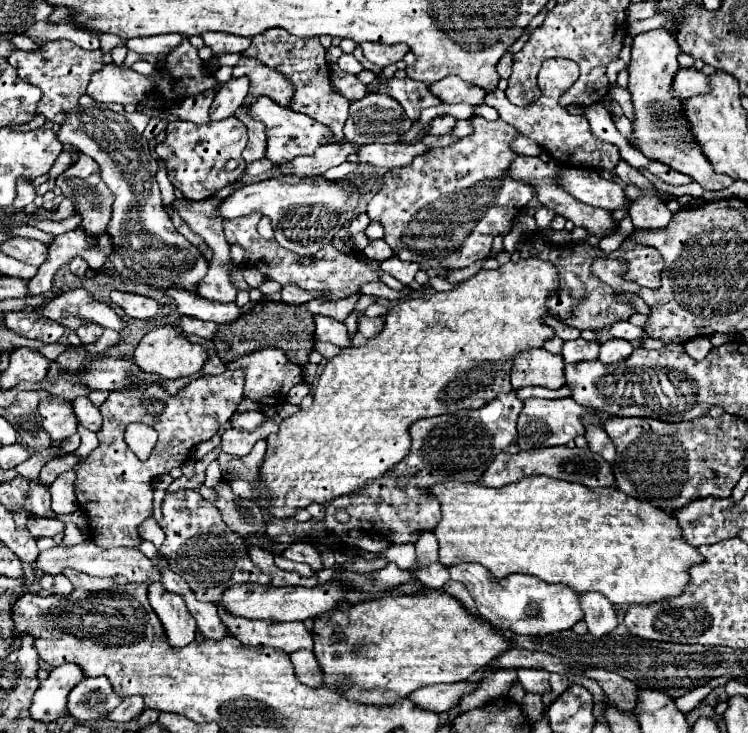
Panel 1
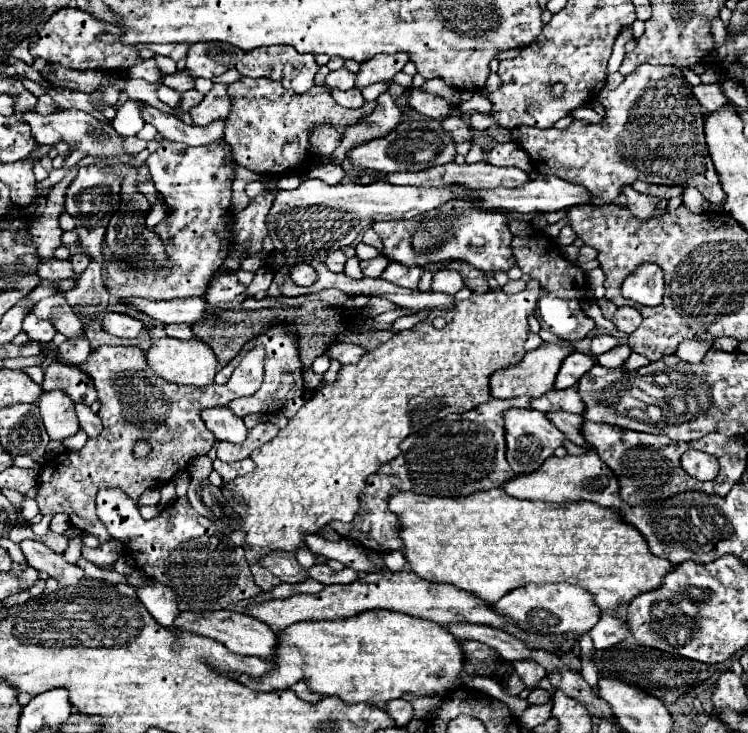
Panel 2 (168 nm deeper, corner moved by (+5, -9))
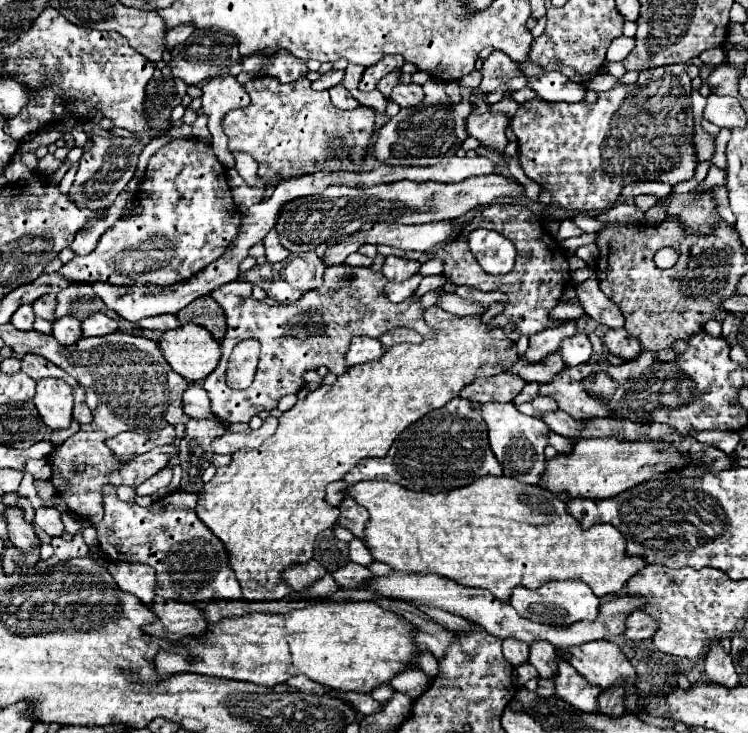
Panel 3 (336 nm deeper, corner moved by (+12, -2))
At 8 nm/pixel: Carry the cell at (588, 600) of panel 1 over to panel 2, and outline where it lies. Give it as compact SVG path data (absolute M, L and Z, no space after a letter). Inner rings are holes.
M603 612L601 620L591 628L589 636L597 650L607 650L607 648L617 646L621 640L629 636L629 626L625 620L619 620L611 616L609 612Z

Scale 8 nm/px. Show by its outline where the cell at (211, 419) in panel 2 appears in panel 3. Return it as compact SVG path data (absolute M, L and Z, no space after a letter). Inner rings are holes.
M194 383L192 387L188 387L184 391L184 413L194 417L194 419L214 419L220 421L220 417L216 417L210 409L210 399L206 395L206 389L200 387L198 383Z

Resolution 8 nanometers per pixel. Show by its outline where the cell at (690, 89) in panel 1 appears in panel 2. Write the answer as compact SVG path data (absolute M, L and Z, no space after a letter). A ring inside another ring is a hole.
M715 82L715 84L699 84L699 86L693 88L693 94L707 112L715 112L717 108L721 108L723 104L729 102L725 98L723 86L719 82Z

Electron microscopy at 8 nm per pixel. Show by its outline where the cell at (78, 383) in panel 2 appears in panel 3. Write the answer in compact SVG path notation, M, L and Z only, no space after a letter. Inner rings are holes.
M24 355L22 357L22 371L32 377L34 381L40 381L42 377L62 377L64 381L68 381L68 385L72 385L72 389L78 387L78 381L72 379L70 375L66 375L60 367L52 365L48 359L40 357L40 355Z

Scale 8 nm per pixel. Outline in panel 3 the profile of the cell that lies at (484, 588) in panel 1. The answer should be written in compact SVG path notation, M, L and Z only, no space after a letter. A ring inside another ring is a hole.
M548 581L538 589L528 589L518 585L510 597L510 605L520 617L546 625L572 625L582 619L594 619L600 607L598 597L588 589L584 581Z

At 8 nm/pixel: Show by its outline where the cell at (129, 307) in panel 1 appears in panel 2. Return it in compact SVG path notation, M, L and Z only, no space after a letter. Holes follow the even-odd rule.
M111 312L111 314L103 316L103 330L109 332L111 336L119 336L119 338L137 338L139 332L143 330L143 324L125 314Z

